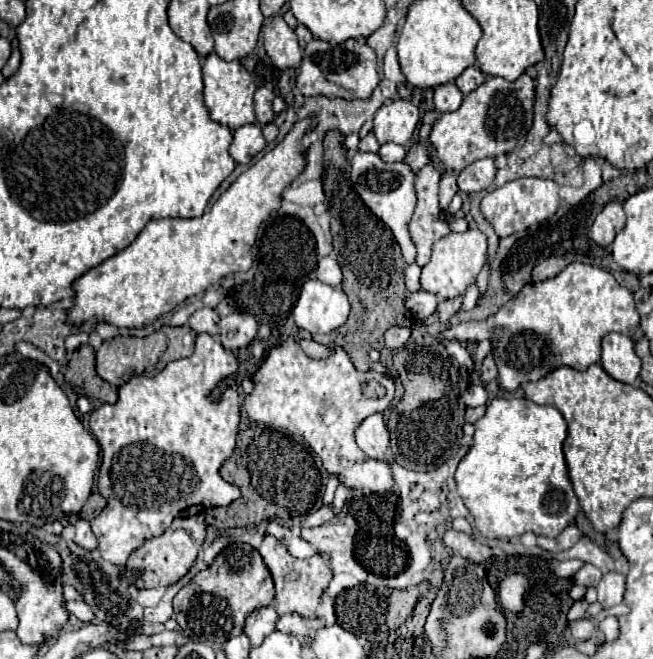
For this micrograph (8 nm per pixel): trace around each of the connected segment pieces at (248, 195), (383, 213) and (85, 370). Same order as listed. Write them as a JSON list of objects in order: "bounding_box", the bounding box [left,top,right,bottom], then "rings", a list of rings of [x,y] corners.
[{"bounding_box":[68,117,312,327],"rings":[[[306,117],[302,121],[296,121],[290,133],[264,157],[260,157],[246,173],[242,173],[222,195],[220,199],[202,215],[192,219],[152,219],[136,237],[132,245],[128,245],[118,255],[106,259],[98,267],[90,269],[86,275],[82,275],[74,283],[76,291],[76,305],[68,311],[70,321],[76,325],[90,321],[94,317],[114,323],[118,327],[144,327],[152,323],[156,317],[170,313],[176,309],[176,305],[184,303],[188,297],[204,293],[206,287],[218,283],[222,277],[248,271],[252,265],[250,249],[256,241],[258,227],[270,217],[270,213],[280,209],[282,191],[304,171],[306,167],[306,149],[302,139],[306,137],[310,129],[312,117]]]},{"bounding_box":[350,151,416,263],"rings":[[[358,151],[352,161],[352,171],[350,171],[350,181],[352,187],[356,189],[356,193],[362,197],[362,201],[370,207],[370,211],[384,221],[384,225],[388,225],[396,237],[396,241],[402,247],[402,255],[406,259],[406,263],[414,263],[416,261],[416,247],[410,239],[408,233],[408,221],[414,213],[414,205],[416,205],[416,189],[414,189],[414,173],[406,163],[384,163],[376,153],[362,153]]]},{"bounding_box":[64,345,118,403],"rings":[[[80,345],[70,363],[64,379],[74,387],[78,395],[84,395],[98,403],[116,403],[118,389],[98,377],[94,369],[94,349],[90,345]]]}]

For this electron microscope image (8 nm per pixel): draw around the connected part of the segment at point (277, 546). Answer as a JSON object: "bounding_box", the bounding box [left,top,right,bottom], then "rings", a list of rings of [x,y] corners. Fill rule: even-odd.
{"bounding_box":[258,535,332,617],"rings":[[[266,535],[262,545],[258,547],[266,567],[270,569],[272,577],[274,577],[274,585],[276,585],[276,597],[274,597],[274,607],[280,615],[284,613],[298,613],[302,617],[316,617],[316,607],[320,603],[320,597],[324,593],[324,589],[328,587],[330,579],[332,579],[332,569],[328,565],[328,557],[326,555],[312,555],[308,559],[296,559],[292,557],[286,547],[272,535]]]}

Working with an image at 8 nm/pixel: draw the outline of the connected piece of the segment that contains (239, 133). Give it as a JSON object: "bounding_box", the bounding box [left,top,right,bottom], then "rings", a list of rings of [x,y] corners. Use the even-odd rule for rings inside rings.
{"bounding_box":[230,125,266,163],"rings":[[[244,125],[234,131],[234,139],[230,143],[230,155],[236,163],[250,163],[254,155],[258,155],[266,147],[260,125]]]}

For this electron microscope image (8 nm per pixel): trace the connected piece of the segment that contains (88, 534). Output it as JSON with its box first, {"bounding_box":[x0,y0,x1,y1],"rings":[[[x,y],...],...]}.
{"bounding_box":[74,519,98,549],"rings":[[[78,519],[76,521],[76,537],[74,541],[84,547],[84,549],[96,549],[98,547],[98,541],[90,529],[90,523],[86,519]]]}

